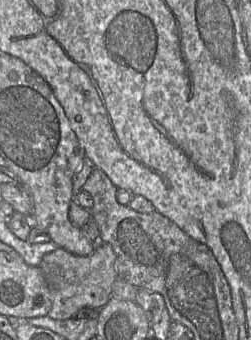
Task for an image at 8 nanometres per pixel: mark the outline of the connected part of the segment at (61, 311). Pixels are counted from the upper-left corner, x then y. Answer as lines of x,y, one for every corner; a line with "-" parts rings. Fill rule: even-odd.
99,243
87,256
75,255
63,248
47,253
40,262
40,269
50,291
52,306
48,315
52,319
74,318
83,307
101,309
111,298
112,286
117,278
116,254
109,243

